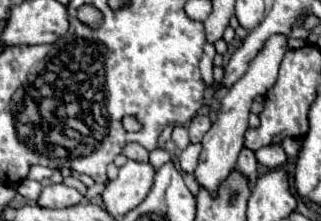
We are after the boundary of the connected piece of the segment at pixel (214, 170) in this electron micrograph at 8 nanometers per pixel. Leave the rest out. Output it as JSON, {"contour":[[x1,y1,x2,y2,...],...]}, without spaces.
{"contour":[[272,35,264,49,258,53,258,57,250,63,248,71,244,73,244,77,240,77,228,91,228,95,222,99,222,107,218,111,218,119,216,123,210,127,210,131,204,135,202,139,202,153,200,153,200,161,198,167,194,169,194,177,196,181,208,189,212,193,212,197,216,197,218,187,228,179,228,173,232,173,236,169,236,159,240,149,244,147,244,131,248,129,248,113,250,113,250,105,254,101,256,95,264,95,278,77,278,67,280,61,284,57,284,53,288,51,286,47,286,37,284,35]]}

